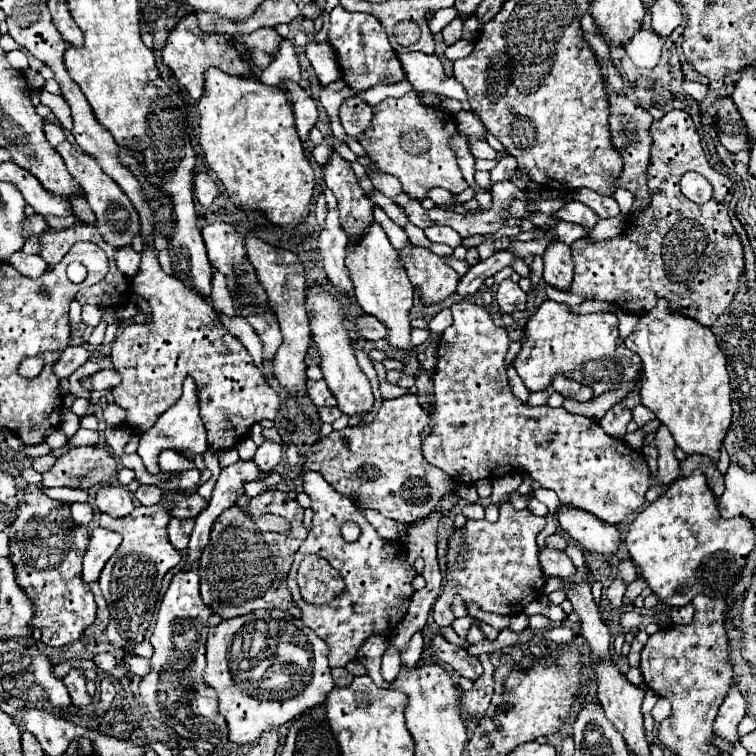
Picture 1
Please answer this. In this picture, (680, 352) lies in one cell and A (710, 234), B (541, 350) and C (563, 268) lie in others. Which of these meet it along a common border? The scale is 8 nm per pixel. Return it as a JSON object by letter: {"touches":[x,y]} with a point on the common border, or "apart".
{"A":{"touches":[675,312]},"B":{"touches":[635,354]},"C":"apart"}

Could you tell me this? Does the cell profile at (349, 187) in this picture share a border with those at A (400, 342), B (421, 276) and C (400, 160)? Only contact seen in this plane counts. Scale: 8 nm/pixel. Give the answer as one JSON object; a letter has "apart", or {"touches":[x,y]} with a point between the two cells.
{"A":{"touches":[361,235]},"B":"apart","C":"apart"}

